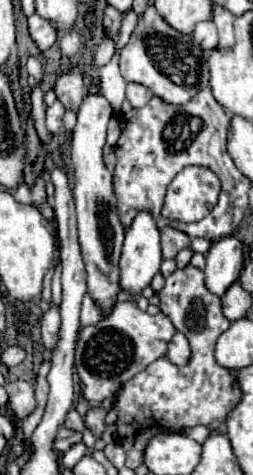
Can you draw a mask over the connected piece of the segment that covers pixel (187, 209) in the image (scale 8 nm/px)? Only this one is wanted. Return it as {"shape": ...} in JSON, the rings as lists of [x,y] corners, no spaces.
{"shape":[[[187,166],[170,182],[161,214],[182,222],[198,222],[216,206],[218,194],[220,180],[212,170]]]}

